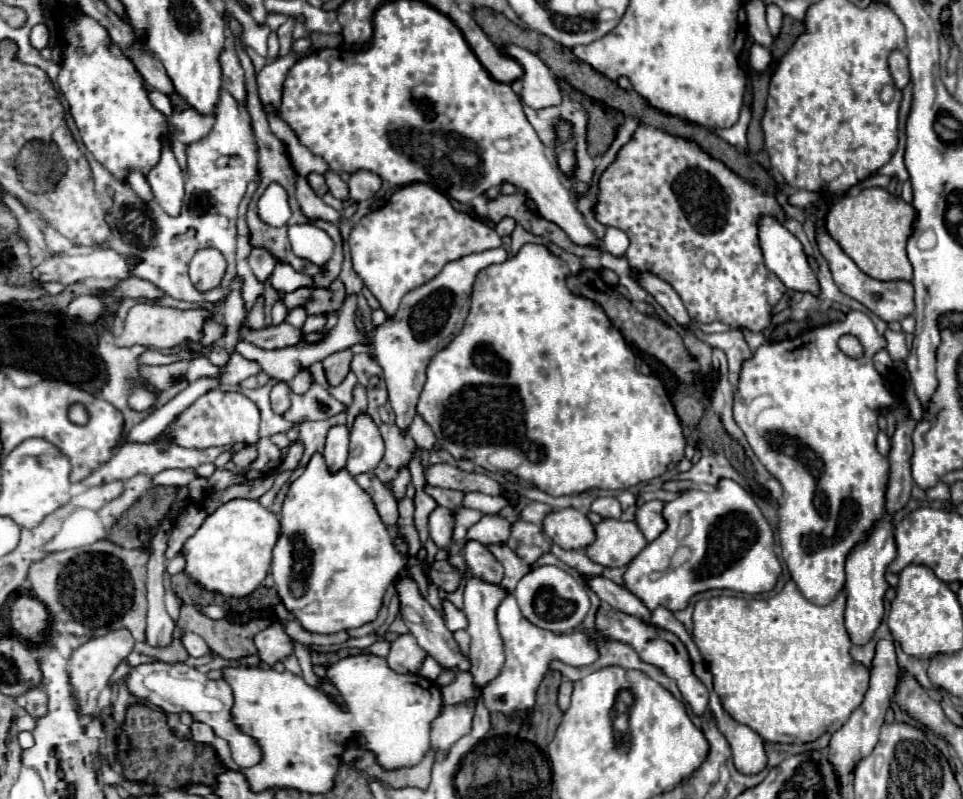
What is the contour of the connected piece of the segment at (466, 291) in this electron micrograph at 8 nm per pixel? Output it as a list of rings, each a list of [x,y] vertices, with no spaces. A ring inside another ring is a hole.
[[[494,248],[448,262],[432,280],[410,290],[402,298],[398,312],[390,316],[384,324],[374,328],[372,344],[376,362],[382,366],[384,380],[388,384],[390,404],[396,412],[396,422],[400,428],[408,428],[408,424],[416,416],[416,404],[426,380],[426,366],[430,358],[436,352],[444,350],[464,326],[464,320],[470,310],[470,296],[476,274],[492,262],[498,264],[506,258],[508,252],[504,248]]]

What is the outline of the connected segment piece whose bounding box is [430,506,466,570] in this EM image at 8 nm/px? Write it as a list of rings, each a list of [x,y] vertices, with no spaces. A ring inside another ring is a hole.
[[[438,506],[430,514],[430,538],[440,546],[448,550],[448,560],[454,568],[464,570],[464,558],[458,552],[458,544],[452,540],[452,528],[454,528],[454,512],[448,508]]]

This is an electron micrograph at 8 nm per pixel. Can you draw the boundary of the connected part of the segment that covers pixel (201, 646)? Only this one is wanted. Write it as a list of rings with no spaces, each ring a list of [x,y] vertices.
[[[184,634],[184,646],[186,646],[186,650],[188,650],[188,654],[190,656],[206,656],[208,652],[210,652],[210,648],[208,648],[208,644],[200,638],[200,636],[196,636],[196,634]]]

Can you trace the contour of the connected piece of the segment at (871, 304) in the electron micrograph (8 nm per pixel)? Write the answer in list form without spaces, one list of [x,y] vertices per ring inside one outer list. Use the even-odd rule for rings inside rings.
[[[824,214],[816,216],[816,242],[818,248],[822,252],[822,256],[828,260],[832,278],[836,282],[836,286],[840,288],[840,292],[844,292],[846,296],[858,300],[860,304],[864,304],[870,312],[874,312],[876,316],[880,316],[884,322],[892,322],[892,320],[900,320],[906,318],[908,314],[912,314],[912,284],[906,280],[898,280],[898,282],[880,282],[870,278],[868,274],[864,274],[850,256],[844,254],[844,250],[840,248],[840,244],[826,232],[824,228]]]

